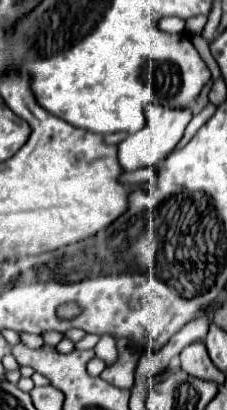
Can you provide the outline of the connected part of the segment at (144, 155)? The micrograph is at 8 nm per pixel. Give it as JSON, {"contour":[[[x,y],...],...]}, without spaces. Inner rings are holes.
{"contour":[[[148,104],[144,108],[146,114],[146,126],[134,134],[130,134],[126,140],[118,144],[118,160],[126,172],[138,170],[144,166],[156,166],[166,160],[166,156],[174,150],[174,146],[180,142],[186,124],[192,120],[190,108],[166,108],[160,104]]]}

